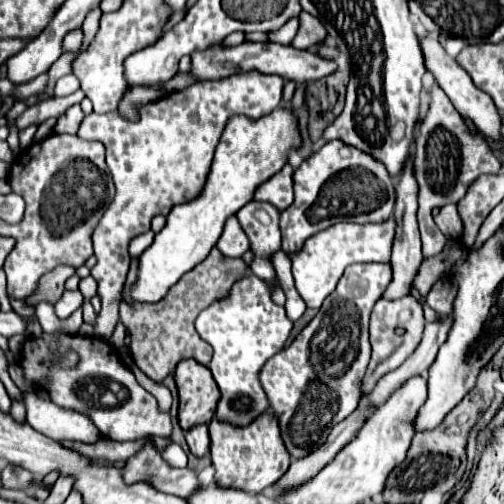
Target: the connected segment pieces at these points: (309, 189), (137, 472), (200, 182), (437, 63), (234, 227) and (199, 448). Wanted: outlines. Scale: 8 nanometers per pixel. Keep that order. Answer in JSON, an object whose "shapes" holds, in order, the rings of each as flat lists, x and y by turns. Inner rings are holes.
{"shapes":[[[332,140,294,172,294,202,280,214,282,250,286,254,298,252,308,236,336,222,384,222,392,216,392,210,394,182,384,164,342,140]],[[146,438,144,446,126,460,124,468,120,470,126,484,148,482,156,490,174,494,180,498,190,496,200,484,196,474,190,468,172,468,152,444,152,438]],[[258,70,238,72,228,78,204,80,184,90,168,92,168,96,158,102,144,106,138,122,126,122,116,110,84,116,78,136,104,142,106,162,116,184,116,196,92,236,98,262,90,274,98,282,98,296,102,300,102,310,94,324,96,338,110,340,118,322,120,294,130,264,130,240,148,232,150,220,156,214,168,216,174,206,192,202,200,196,228,116,248,114,250,118,262,118,270,114,280,106,282,86,284,78,276,74,262,74]],[[418,36,418,40,420,40,420,46,422,46,422,54,424,54,426,68,434,74,436,82,440,84,440,88,450,96,454,108,456,108,464,118,470,118,470,120,476,124,476,128,480,128,482,134,492,136,492,138,498,140,498,138,500,138,500,114,498,114,498,110,496,110,492,98,488,98,482,90,478,90,478,88,472,84,472,80,470,80,470,76,464,72,464,68,460,68,460,66,456,64,456,60,446,54,446,50,440,46,440,42,438,42,436,38]],[[232,216,226,226,224,226,224,232,218,240,218,248,224,256,230,256,230,258,238,258,242,256,246,250,248,250,248,236,244,234,240,222,236,216]],[[202,424,202,426,194,426,192,430,186,432,186,442,188,442,188,448,194,456,202,458,210,452,210,436,208,436,208,426]]]}

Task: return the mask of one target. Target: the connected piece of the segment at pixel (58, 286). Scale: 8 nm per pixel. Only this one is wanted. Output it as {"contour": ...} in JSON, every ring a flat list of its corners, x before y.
{"contour":[[68,266,54,268,52,272,48,272,40,278,36,290,24,302,28,306,36,306,40,302,56,304,63,294,65,282,70,276,74,276,74,268,68,268]]}

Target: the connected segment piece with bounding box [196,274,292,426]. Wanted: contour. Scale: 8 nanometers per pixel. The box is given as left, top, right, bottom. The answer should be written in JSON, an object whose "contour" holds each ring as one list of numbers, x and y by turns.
{"contour":[[250,274,238,280,226,298,212,302,196,318,198,334,214,348,208,370,222,392,218,402,218,418,234,426,246,426,250,420,268,410,268,400,258,374,264,362,282,350,292,330,292,320,286,316,282,306,272,302,270,290,272,286]]}

